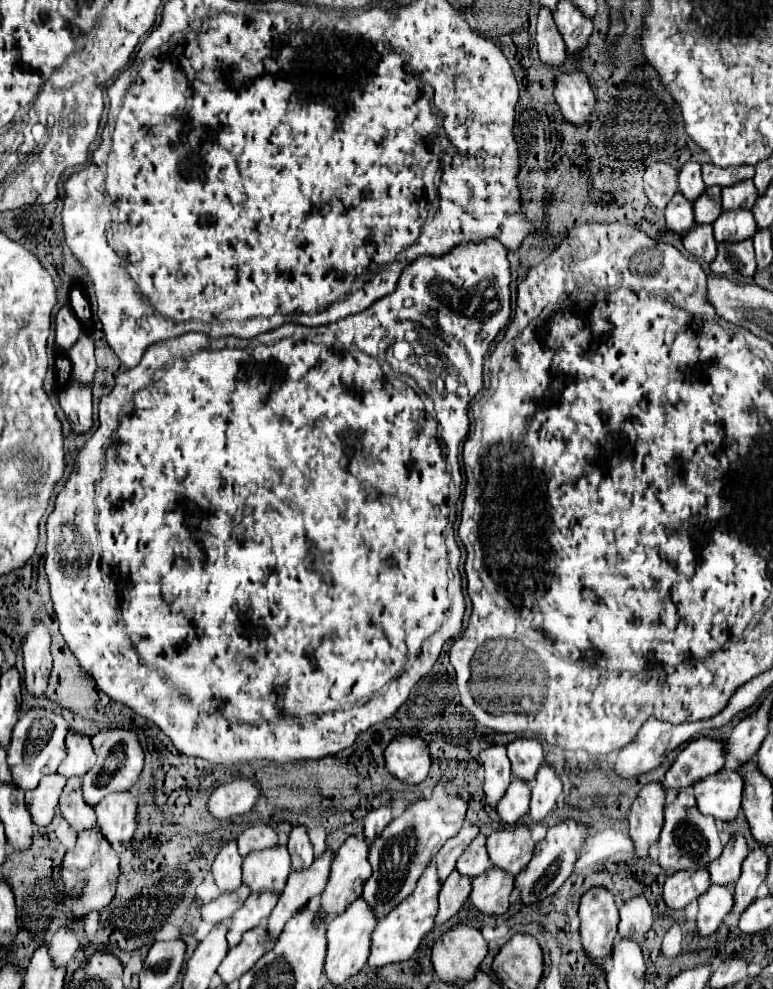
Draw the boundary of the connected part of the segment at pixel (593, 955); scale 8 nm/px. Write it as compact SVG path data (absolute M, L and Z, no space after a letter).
M592 887L582 895L578 917L582 945L588 957L594 963L604 965L606 957L610 957L618 925L618 907L614 903L614 895L606 887Z

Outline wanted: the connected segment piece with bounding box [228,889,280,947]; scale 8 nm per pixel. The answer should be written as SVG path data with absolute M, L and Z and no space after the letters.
M264 889L264 891L252 893L246 899L242 909L238 909L236 915L232 915L232 927L228 929L228 943L230 943L230 947L238 945L240 937L248 929L252 929L252 927L256 927L256 925L260 925L260 923L264 923L268 919L270 911L274 909L274 905L278 901L278 895L280 893L276 893L276 891Z

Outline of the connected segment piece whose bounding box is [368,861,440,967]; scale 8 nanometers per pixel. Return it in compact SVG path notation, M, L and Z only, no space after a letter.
M430 861L426 871L422 873L414 893L410 897L406 897L398 907L394 907L376 925L376 931L372 933L372 953L368 959L370 967L382 967L388 963L408 961L416 953L422 937L434 927L434 919L438 913L438 891L440 891L440 879L438 879L438 871L436 871L436 861Z

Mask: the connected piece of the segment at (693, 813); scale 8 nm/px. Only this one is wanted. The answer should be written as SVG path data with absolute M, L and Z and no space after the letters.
M680 793L674 803L666 807L664 827L660 833L660 857L658 863L666 869L666 873L674 873L680 869L696 869L698 865L708 865L722 851L722 841L718 837L718 827L712 817L706 817L698 811L696 801L690 793Z

